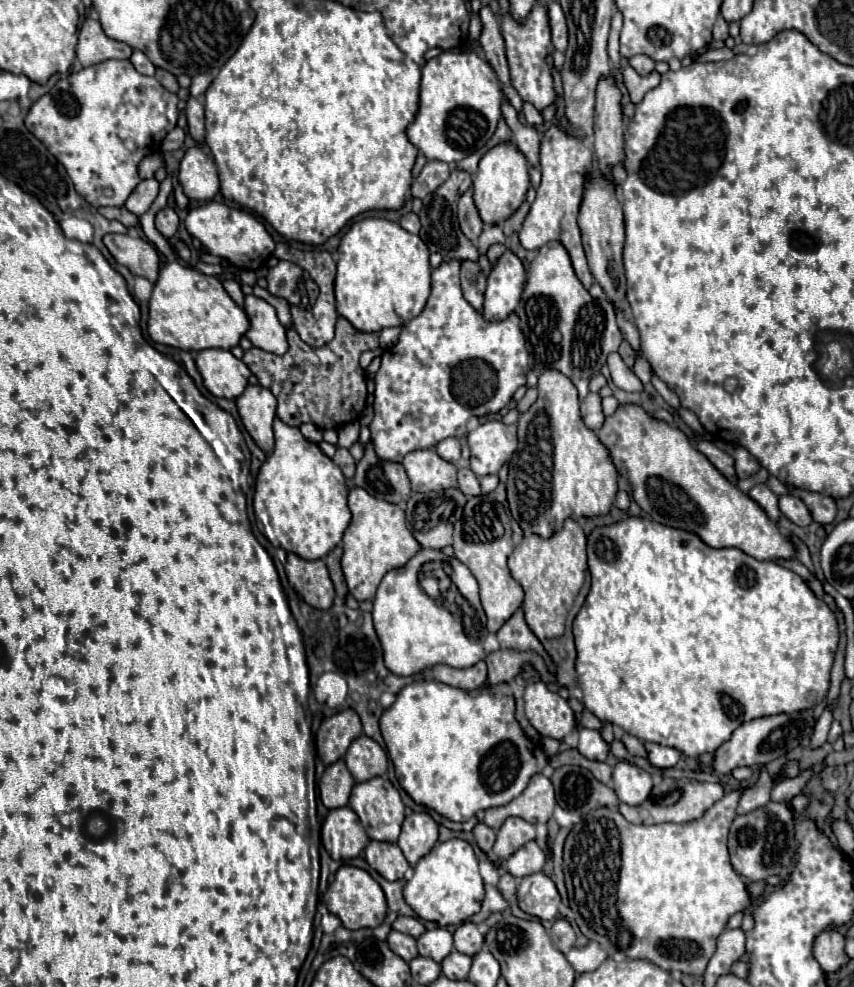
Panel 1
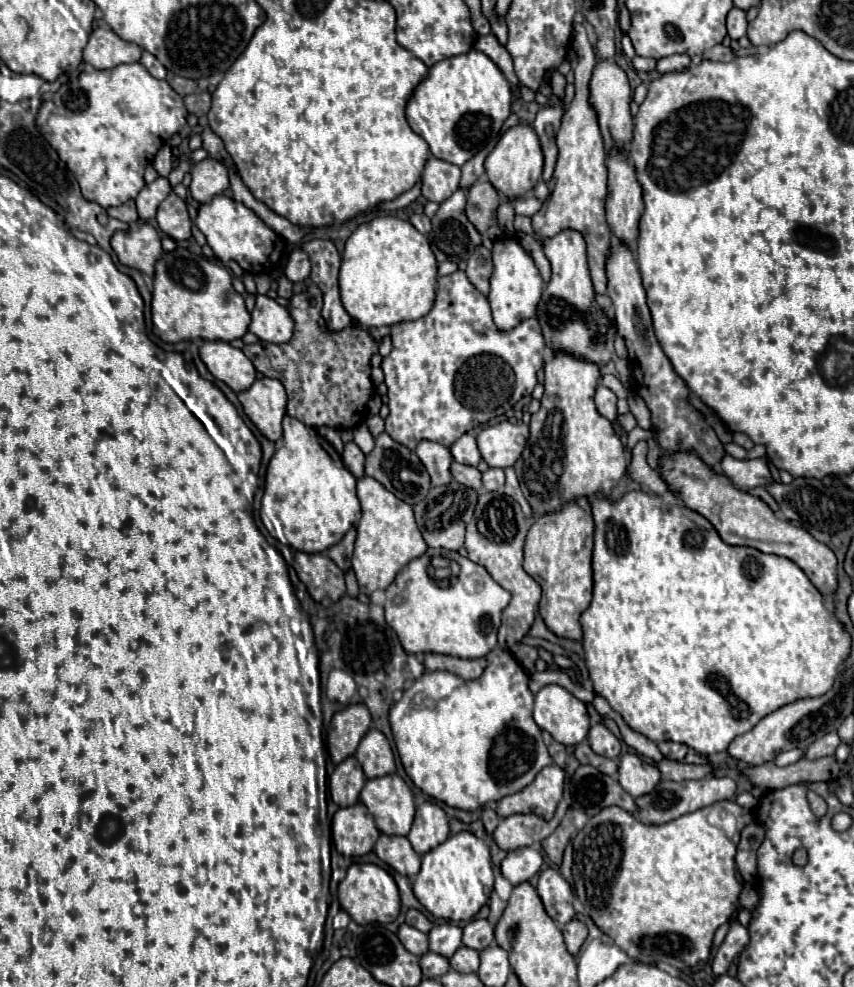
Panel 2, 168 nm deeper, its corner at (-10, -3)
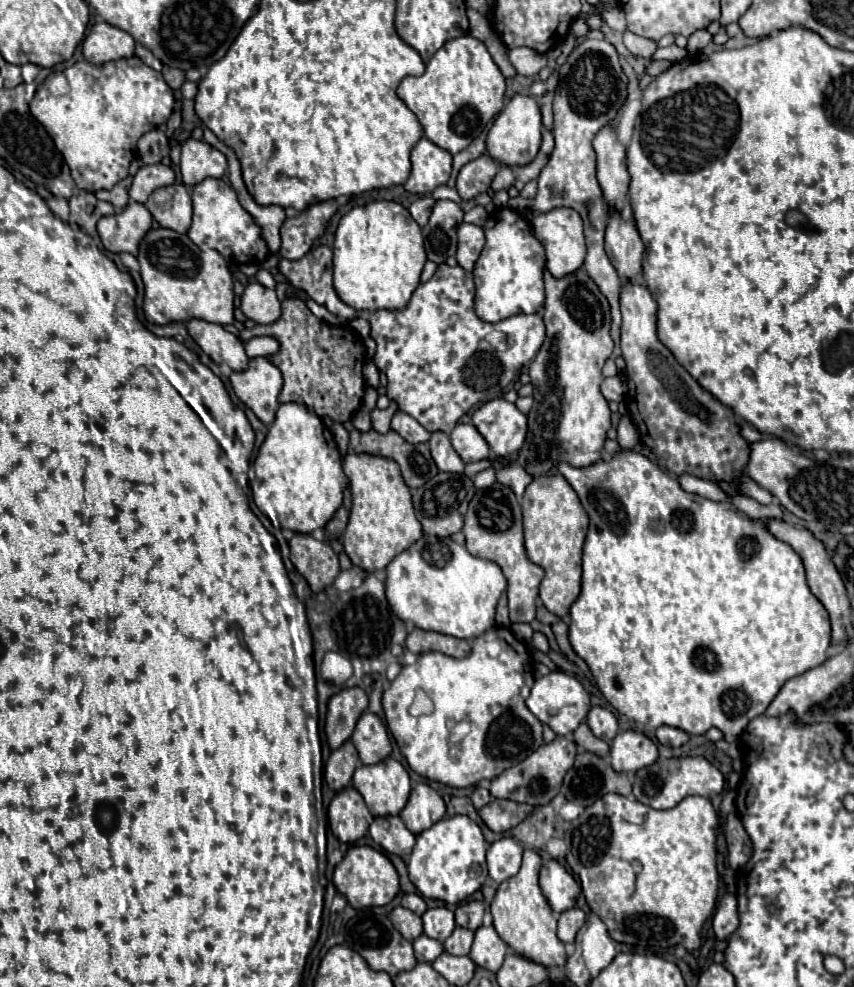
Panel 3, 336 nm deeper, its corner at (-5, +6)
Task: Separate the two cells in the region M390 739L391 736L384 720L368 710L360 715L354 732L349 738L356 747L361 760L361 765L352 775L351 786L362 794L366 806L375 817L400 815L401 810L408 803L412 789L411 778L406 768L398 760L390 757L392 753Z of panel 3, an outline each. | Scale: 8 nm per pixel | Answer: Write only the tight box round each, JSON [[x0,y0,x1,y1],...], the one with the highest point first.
[[349,711,392,764],[351,758,411,816]]

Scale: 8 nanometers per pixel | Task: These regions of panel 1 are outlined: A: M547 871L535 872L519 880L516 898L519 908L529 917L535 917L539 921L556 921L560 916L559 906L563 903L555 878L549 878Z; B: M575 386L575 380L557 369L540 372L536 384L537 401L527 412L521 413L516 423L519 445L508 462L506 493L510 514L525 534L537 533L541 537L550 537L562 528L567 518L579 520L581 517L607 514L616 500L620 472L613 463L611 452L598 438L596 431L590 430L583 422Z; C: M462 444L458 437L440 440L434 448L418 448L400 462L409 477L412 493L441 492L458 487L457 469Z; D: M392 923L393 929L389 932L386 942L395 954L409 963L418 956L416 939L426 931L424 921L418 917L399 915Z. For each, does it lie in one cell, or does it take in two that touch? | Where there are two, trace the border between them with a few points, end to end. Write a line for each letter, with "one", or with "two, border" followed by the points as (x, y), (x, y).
A: one
B: one
C: two, border (434, 448), (442, 458), (457, 466)
D: two, border (393, 929), (408, 933), (416, 938)

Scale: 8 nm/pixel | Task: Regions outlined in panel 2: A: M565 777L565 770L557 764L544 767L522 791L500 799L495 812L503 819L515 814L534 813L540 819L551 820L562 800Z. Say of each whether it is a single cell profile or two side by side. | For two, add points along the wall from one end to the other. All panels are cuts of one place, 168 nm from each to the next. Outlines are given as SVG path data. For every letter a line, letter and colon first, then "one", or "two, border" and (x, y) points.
A: one

